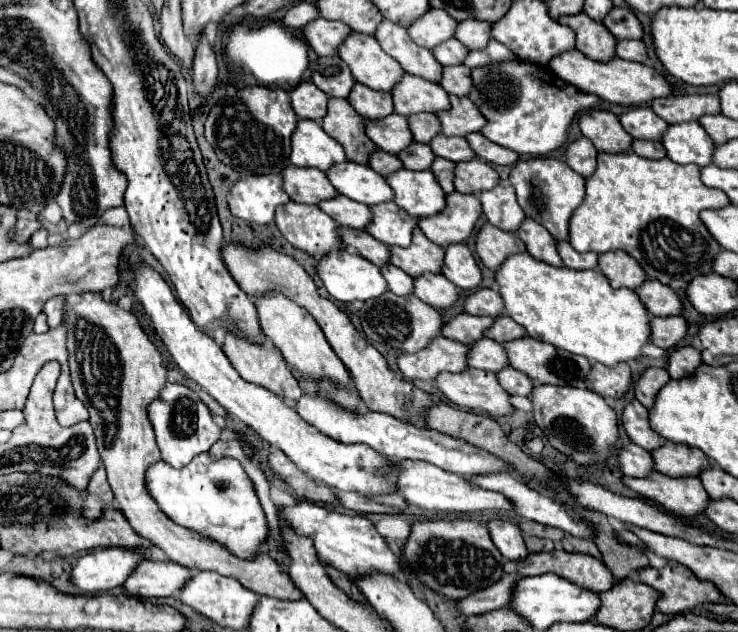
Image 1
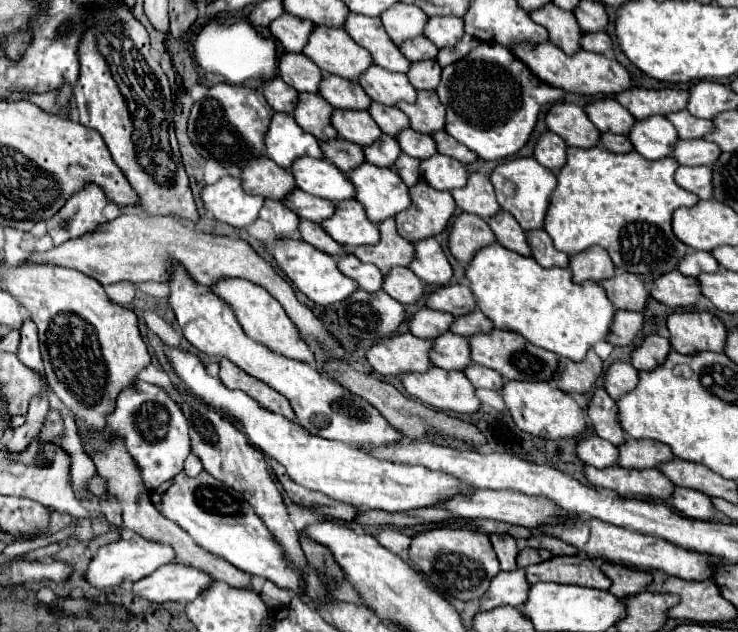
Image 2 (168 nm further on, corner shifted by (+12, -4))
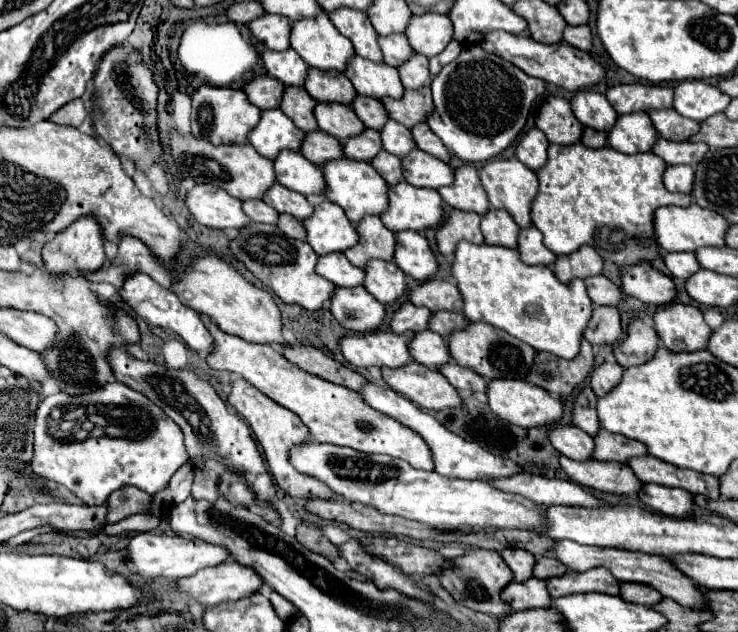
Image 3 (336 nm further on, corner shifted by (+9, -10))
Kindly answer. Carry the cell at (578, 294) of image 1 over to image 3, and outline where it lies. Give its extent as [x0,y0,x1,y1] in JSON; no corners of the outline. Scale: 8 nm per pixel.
[451,242,593,360]

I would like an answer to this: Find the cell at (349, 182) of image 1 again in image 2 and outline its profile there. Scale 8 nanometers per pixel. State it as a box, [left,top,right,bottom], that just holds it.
[290,156,356,202]

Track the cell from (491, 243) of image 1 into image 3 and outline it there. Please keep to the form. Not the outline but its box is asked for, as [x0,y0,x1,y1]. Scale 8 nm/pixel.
[435,210,483,260]

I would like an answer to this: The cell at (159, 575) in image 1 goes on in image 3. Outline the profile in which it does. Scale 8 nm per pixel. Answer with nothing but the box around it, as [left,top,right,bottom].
[179,560,263,606]

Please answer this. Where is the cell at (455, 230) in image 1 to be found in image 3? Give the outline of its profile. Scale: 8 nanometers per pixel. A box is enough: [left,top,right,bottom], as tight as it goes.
[379,180,443,230]

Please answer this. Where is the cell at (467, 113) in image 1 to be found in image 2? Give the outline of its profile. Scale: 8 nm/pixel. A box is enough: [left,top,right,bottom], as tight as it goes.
[398,92,444,134]

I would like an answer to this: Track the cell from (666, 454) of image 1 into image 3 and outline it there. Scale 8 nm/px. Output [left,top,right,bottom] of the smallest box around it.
[593,430,647,462]

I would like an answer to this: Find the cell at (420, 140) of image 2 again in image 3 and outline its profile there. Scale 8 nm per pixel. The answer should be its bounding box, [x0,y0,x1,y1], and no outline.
[381,120,415,156]

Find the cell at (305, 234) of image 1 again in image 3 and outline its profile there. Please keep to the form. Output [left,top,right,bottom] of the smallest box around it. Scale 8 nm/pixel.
[243,200,277,224]

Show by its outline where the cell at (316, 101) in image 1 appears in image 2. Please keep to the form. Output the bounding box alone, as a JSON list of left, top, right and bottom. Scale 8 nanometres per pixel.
[262,78,298,114]

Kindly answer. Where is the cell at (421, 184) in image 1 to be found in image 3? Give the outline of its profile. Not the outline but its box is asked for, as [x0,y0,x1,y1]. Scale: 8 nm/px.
[321,158,387,224]

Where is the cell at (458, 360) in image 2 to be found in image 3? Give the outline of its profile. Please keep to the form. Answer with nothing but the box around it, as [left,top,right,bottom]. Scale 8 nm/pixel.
[409,330,451,368]

